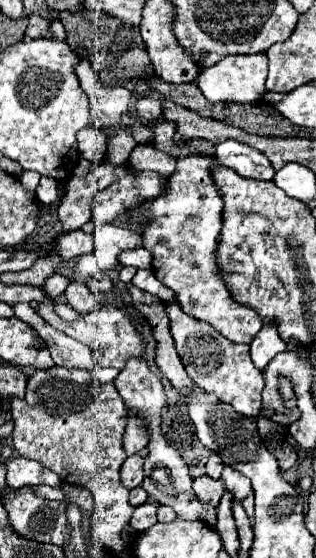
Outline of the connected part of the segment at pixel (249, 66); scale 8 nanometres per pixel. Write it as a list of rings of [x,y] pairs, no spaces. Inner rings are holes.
[[[241,54],[241,56],[225,56],[217,64],[203,68],[197,78],[197,86],[203,96],[211,102],[257,102],[265,94],[267,80],[267,56],[259,54]]]

